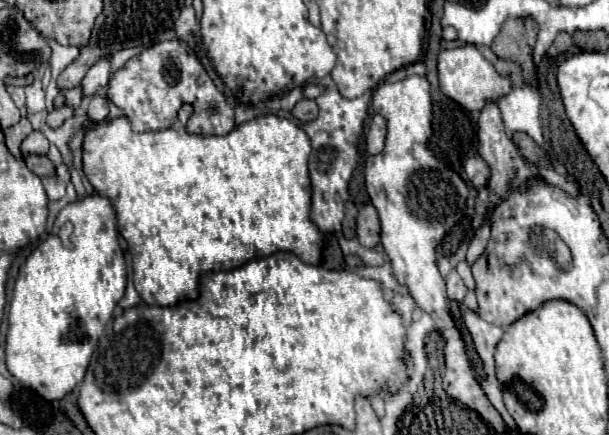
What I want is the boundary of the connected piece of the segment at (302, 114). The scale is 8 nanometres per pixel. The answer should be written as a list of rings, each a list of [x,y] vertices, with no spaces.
[[[302,98],[294,108],[292,108],[292,116],[298,118],[302,124],[306,122],[312,122],[318,114],[318,106],[314,100],[308,100],[308,98]]]

